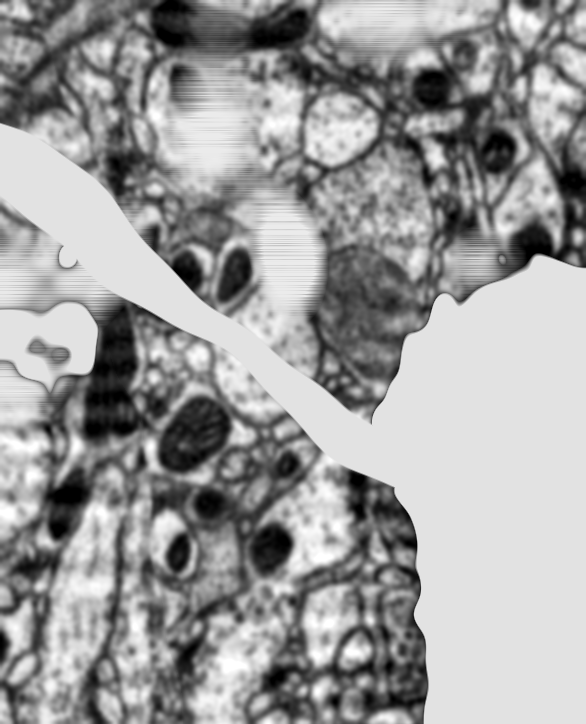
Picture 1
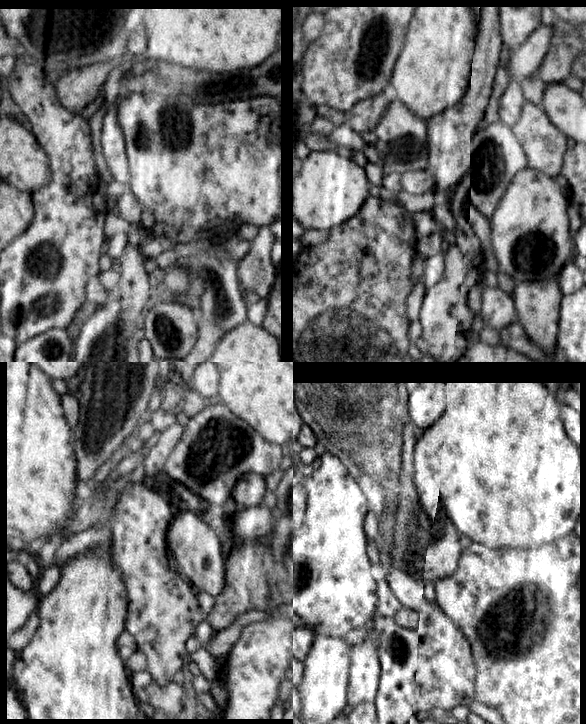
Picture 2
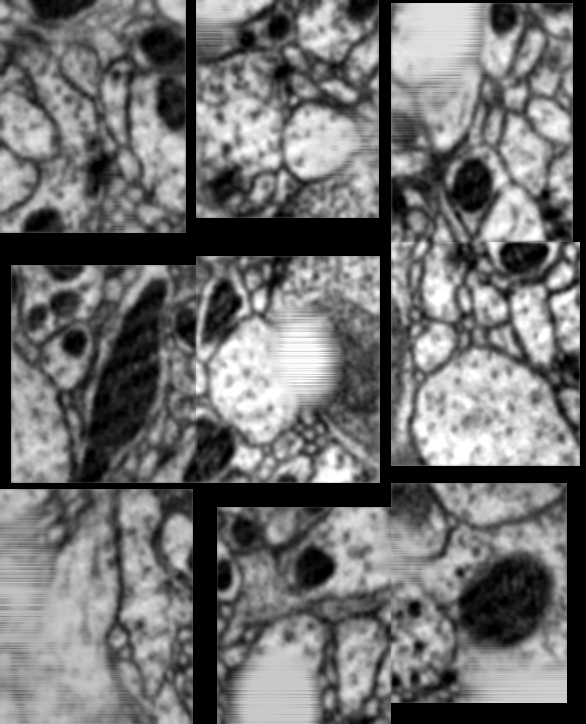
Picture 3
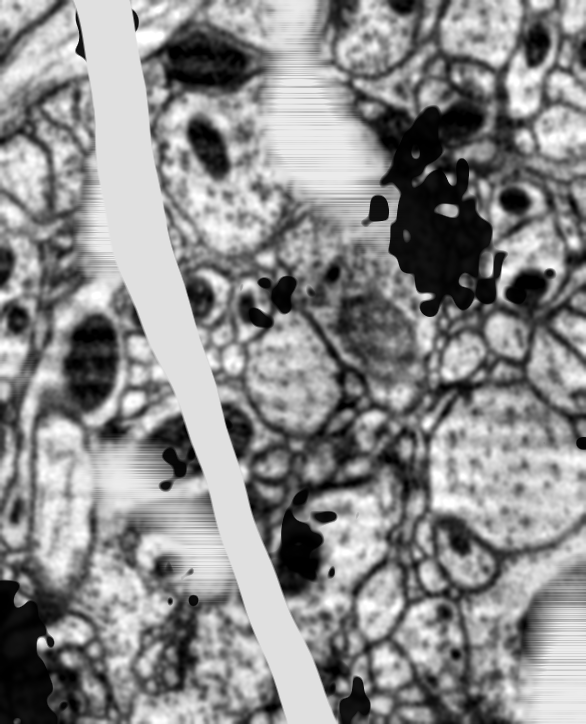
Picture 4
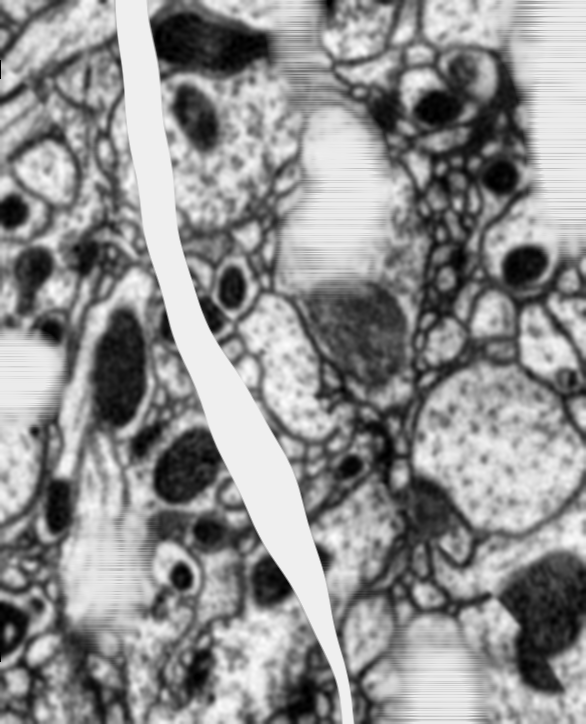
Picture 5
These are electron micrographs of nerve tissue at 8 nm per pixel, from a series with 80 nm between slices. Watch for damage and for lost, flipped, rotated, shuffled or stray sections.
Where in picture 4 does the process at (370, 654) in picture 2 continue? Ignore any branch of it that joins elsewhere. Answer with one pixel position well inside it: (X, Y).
(391, 671)

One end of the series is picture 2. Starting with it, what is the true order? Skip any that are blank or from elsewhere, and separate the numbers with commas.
2, 3, 1, 5, 4

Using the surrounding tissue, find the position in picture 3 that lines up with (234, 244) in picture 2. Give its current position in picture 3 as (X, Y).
(236, 194)

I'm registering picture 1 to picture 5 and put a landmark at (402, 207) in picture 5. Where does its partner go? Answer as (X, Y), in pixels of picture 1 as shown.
(414, 187)

